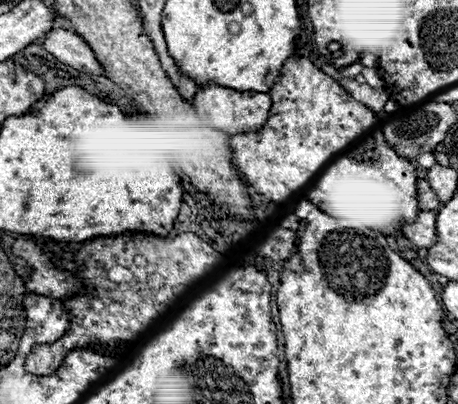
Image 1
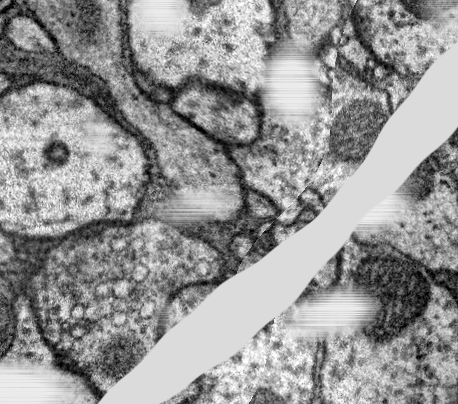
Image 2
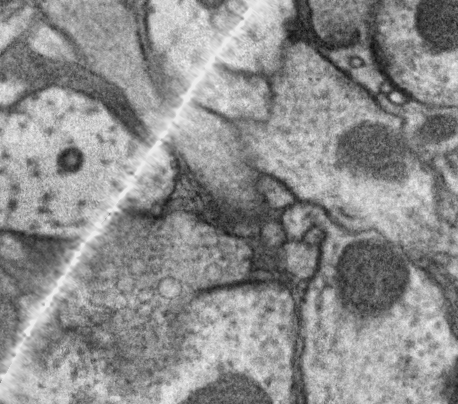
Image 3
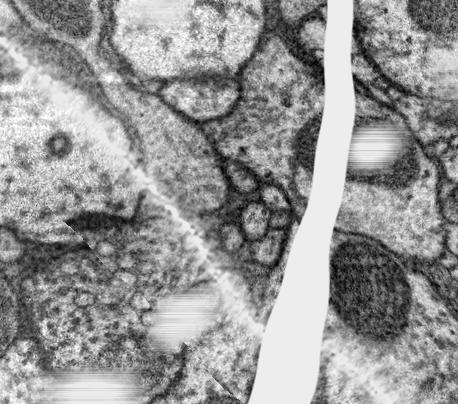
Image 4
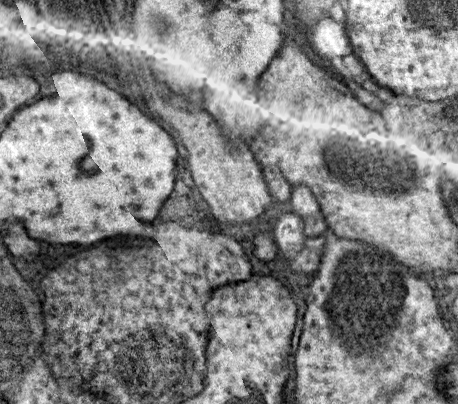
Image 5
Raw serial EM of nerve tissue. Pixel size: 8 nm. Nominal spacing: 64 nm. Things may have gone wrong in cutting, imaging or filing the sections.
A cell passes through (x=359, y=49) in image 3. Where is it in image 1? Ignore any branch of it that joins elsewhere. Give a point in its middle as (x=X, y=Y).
(x=374, y=80)

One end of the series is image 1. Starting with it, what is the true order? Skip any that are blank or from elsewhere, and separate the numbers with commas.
1, 3, 2, 4, 5

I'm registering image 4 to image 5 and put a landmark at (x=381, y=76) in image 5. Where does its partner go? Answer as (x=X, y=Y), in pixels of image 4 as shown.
(x=393, y=75)

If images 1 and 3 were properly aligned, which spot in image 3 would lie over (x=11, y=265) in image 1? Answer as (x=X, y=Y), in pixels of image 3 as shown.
(x=0, y=264)

